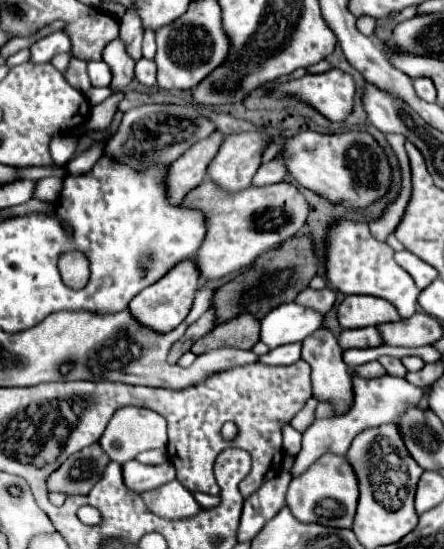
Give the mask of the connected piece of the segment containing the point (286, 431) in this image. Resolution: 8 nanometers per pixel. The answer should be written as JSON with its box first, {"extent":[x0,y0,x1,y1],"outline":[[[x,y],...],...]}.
{"extent":[281,425,302,457],"outline":[[[283,425],[281,433],[284,452],[295,457],[301,450],[302,434],[297,429],[293,429],[291,425]]]}

